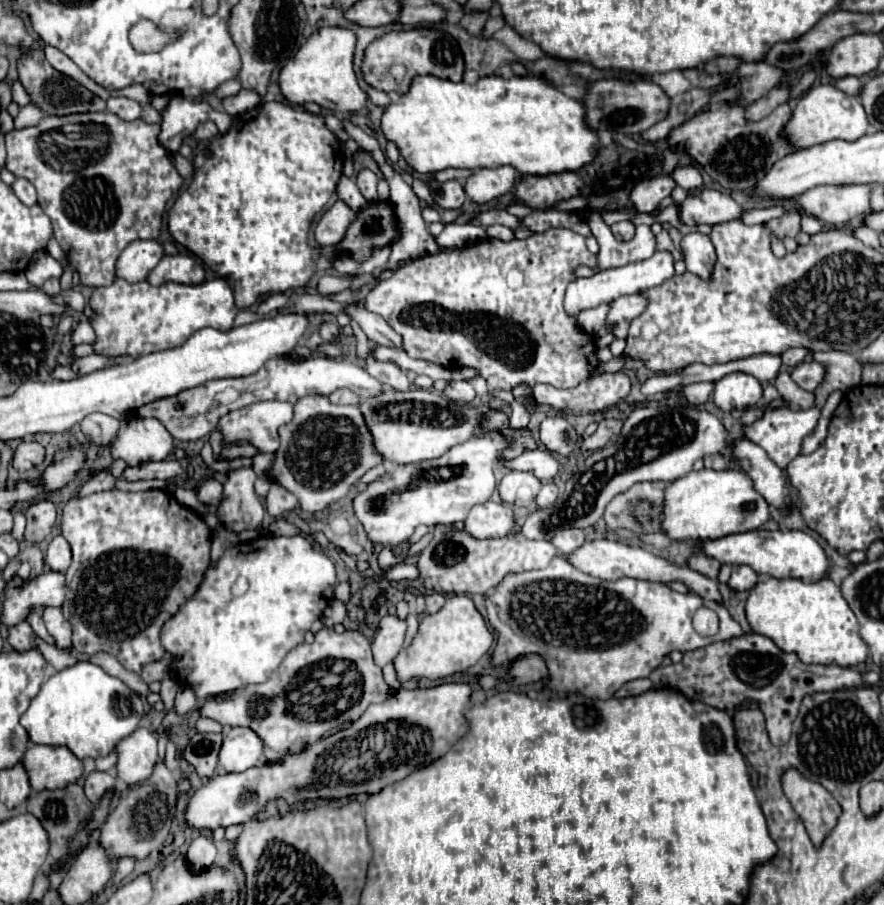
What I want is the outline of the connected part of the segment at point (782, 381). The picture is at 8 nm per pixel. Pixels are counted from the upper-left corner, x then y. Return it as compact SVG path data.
M786 370L776 376L774 386L790 410L808 410L814 404L814 394L806 394L806 390L798 388Z

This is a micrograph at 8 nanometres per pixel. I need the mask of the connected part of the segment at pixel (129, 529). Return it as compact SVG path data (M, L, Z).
M110 490L110 492L94 492L88 496L74 496L66 502L62 510L62 536L68 540L72 546L72 564L66 570L66 600L62 604L62 612L66 620L72 624L72 648L80 654L94 656L96 652L108 652L112 654L126 670L130 672L140 672L144 664L156 662L164 656L164 650L160 646L160 628L162 624L178 610L182 602L186 602L198 588L198 584L204 578L204 572L210 564L210 530L204 524L204 520L190 508L182 506L176 502L172 494L166 490L146 490L146 492L120 492L120 490Z

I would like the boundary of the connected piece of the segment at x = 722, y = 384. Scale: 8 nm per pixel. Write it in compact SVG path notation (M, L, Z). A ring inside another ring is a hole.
M732 372L716 382L712 398L718 408L730 412L734 408L746 408L756 404L762 398L762 386L750 374Z

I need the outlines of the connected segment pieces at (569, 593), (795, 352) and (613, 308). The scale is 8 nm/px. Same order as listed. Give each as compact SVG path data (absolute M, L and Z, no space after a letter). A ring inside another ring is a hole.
M554 556L546 570L530 570L530 572L522 572L522 574L510 574L510 578L504 578L504 582L498 586L498 590L494 590L494 594L486 598L486 606L488 606L488 602L494 602L494 604L498 606L498 616L500 616L500 620L502 620L504 624L508 624L508 626L518 634L518 638L522 638L524 642L532 644L534 650L546 658L546 662L548 662L548 670L550 670L550 690L554 690L554 692L570 690L570 692L586 694L588 698L602 698L602 700L612 698L614 692L616 692L622 684L626 684L626 682L630 682L630 680L636 680L636 678L648 678L650 672L652 672L654 668L658 668L658 666L662 664L664 656L668 656L672 650L688 652L688 650L696 650L696 648L708 646L708 644L718 642L718 640L730 640L730 638L738 638L738 636L744 634L742 628L740 628L740 624L730 616L730 612L728 612L722 604L708 602L708 600L700 598L700 596L694 594L694 592L680 594L680 592L670 590L670 588L664 586L664 584L654 584L654 582L636 580L636 578L628 578L628 576L618 578L618 580L600 580L600 578L594 578L594 576L582 574L580 570L576 570L574 566L570 566L562 556ZM702 606L714 610L714 612L718 614L718 618L720 618L720 630L718 630L718 634L714 634L714 636L710 636L710 638L700 636L700 634L692 628L692 616L694 616L694 612L696 612L698 608L702 608Z
M790 348L790 350L786 350L786 352L782 353L780 356L784 366L794 368L794 366L800 364L800 362L806 358L806 354L808 354L808 350L802 350L802 348Z
M640 294L622 296L622 298L612 300L608 308L608 316L606 316L606 328L616 338L626 338L632 318L642 314L644 308L646 308L646 300Z

